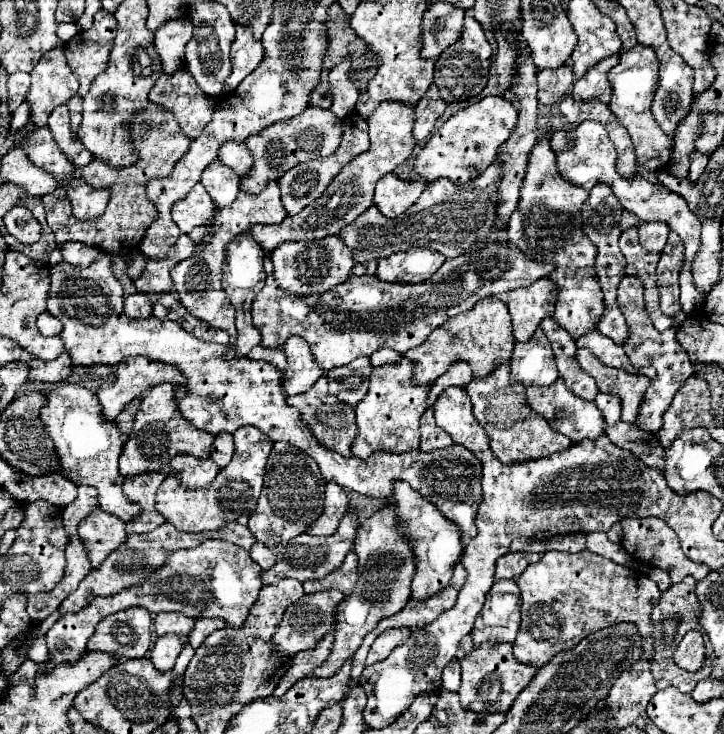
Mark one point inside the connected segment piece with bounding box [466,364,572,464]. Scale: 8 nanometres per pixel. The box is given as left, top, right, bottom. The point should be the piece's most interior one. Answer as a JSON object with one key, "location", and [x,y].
{"location":[516,432]}

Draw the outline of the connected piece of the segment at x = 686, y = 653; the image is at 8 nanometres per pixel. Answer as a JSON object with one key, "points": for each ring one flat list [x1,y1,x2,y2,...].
{"points":[[690,630,682,638,682,642,676,648,674,662,684,668,684,670,698,670,702,668,706,660,706,650,704,650,704,638,700,630]]}

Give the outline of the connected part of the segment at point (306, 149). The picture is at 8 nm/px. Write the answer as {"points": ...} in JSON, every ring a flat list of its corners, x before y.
{"points":[[308,106,300,116,278,122,270,128,264,128,262,132,250,136,244,144,246,148,254,154,254,168,250,170,248,176,240,180,240,188,250,192,250,194,260,194,266,186,266,182,276,182,286,174,286,170,294,168,300,162,312,160,312,158,328,158,336,152,336,148,342,142,342,132,344,132,344,122,342,118,334,116,330,110,322,108,312,108]]}

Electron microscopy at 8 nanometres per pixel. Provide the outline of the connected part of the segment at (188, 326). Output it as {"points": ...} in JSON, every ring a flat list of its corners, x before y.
{"points":[[174,294,160,296,160,300,154,304,154,316,160,320,174,320,188,332,194,332,194,328,198,324,198,320,194,316,190,316,190,312,178,302,178,298]]}

